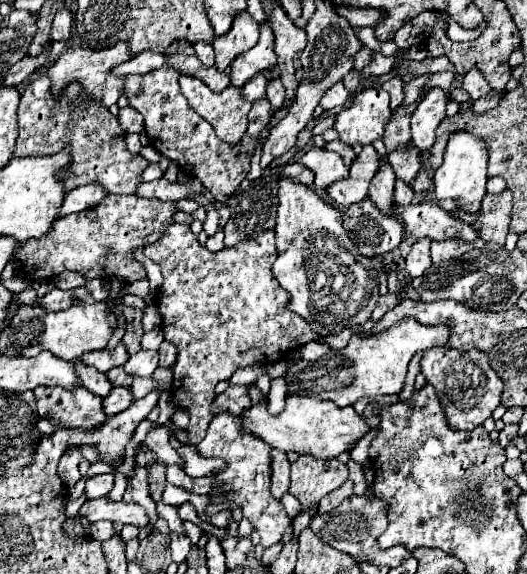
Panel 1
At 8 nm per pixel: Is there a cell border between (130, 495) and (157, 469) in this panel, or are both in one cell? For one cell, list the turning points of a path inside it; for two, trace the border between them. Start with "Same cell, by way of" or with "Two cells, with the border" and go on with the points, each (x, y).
Two cells, with the border (149, 469), (148, 482), (150, 485), (150, 494), (151, 497), (154, 499), (154, 502), (156, 502)

